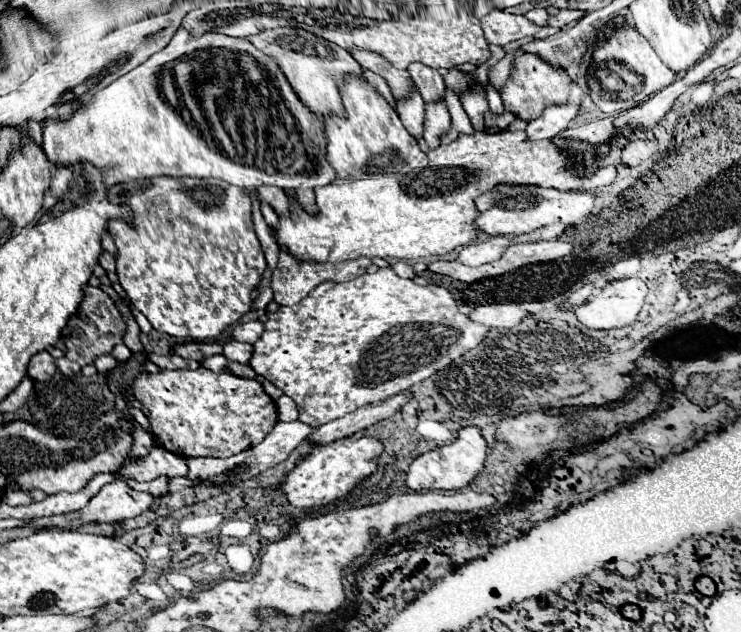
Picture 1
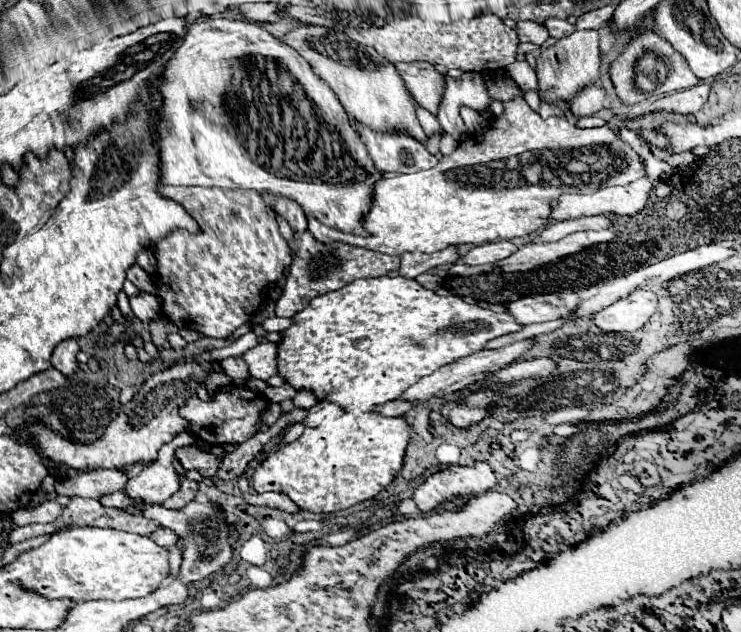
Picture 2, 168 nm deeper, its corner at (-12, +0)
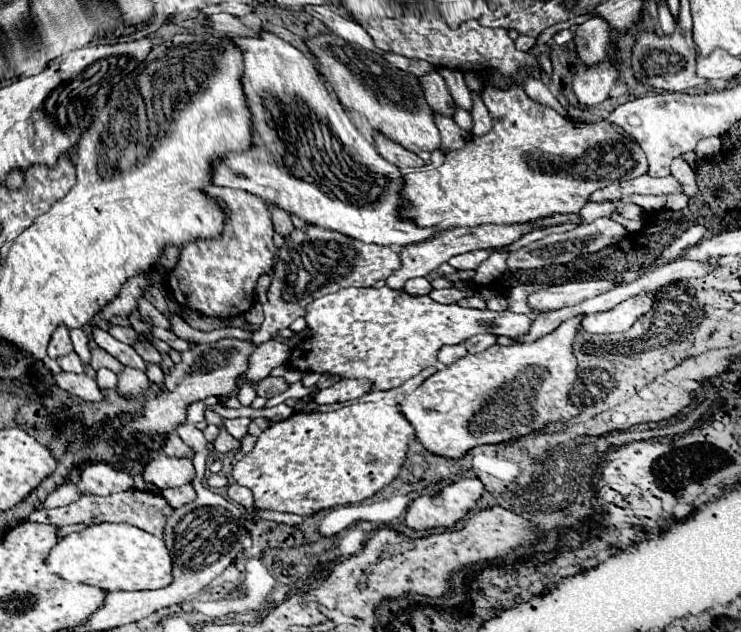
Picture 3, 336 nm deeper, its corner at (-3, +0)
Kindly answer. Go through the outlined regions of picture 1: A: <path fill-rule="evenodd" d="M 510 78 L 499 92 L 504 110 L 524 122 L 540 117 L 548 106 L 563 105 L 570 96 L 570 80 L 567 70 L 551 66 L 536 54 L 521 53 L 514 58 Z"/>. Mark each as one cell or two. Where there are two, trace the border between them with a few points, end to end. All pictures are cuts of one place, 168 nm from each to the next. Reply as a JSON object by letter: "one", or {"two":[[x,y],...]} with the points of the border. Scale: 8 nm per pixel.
{"A":"one"}

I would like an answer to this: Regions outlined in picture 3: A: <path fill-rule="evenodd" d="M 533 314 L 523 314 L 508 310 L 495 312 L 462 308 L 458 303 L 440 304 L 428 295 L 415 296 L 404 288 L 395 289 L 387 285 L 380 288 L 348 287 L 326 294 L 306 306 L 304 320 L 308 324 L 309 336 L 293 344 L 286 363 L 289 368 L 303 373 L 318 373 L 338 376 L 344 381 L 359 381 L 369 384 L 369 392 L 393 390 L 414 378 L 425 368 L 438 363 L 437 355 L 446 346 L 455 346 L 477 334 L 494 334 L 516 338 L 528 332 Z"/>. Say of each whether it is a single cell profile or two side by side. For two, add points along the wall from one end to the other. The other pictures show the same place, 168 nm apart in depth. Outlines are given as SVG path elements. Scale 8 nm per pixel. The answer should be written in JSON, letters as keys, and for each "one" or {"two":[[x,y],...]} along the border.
{"A":"one"}

